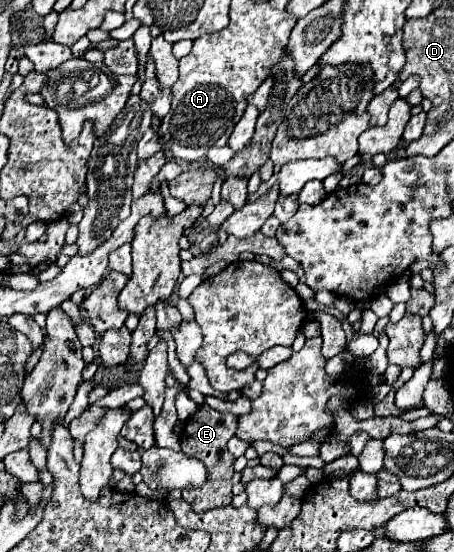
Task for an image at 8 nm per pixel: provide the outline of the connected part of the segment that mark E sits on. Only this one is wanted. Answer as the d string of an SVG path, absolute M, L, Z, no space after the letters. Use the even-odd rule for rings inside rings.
M206 403L186 421L184 431L180 435L182 441L182 451L186 455L196 455L206 467L208 467L208 483L196 491L184 491L182 497L192 505L196 513L204 513L208 509L224 507L232 503L232 475L234 475L234 457L228 451L228 441L236 435L238 431L238 417L230 413L220 413L208 407Z

